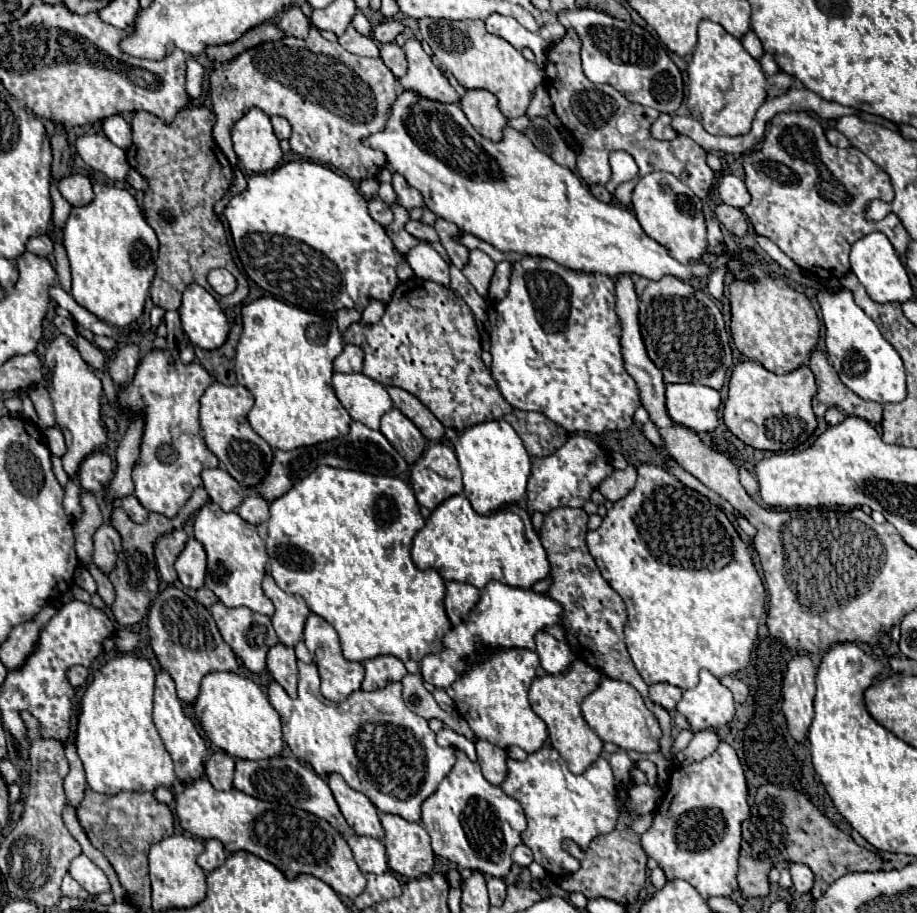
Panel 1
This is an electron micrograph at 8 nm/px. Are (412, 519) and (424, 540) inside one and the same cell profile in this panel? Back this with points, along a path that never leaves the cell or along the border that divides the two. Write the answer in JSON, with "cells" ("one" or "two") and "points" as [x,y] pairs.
{"cells":"two","points":[[425,521],[424,528],[414,536],[411,549],[412,560],[420,570],[430,568],[438,570],[440,576],[446,582]]}

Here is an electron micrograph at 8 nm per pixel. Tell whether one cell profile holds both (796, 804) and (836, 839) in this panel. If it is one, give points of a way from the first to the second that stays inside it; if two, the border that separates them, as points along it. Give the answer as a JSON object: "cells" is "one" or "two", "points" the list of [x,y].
{"cells":"one","points":[[811,828]]}

